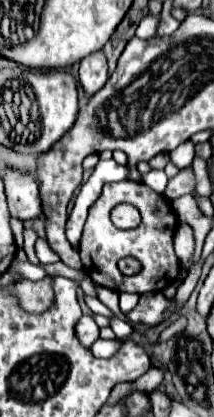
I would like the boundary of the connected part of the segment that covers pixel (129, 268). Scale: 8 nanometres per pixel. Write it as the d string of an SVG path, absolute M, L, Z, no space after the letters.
M131 257L121 259L118 262L118 267L120 271L127 276L134 275L141 270L141 264L135 260L135 258Z

